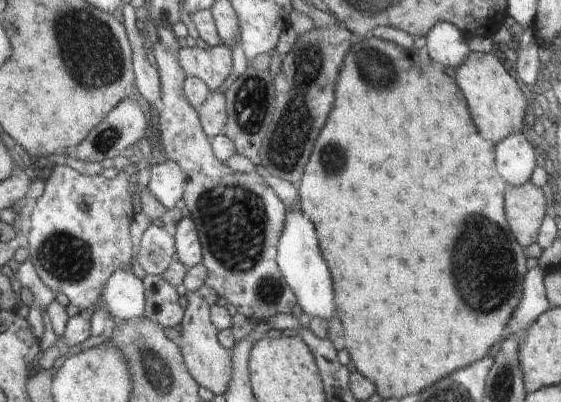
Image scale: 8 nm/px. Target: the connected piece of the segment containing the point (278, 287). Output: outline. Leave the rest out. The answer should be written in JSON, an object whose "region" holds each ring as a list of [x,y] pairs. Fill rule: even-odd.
{"region":[[[160,21],[157,28],[158,42],[151,44],[158,74],[161,82],[161,95],[158,100],[159,116],[158,129],[161,132],[162,147],[168,160],[177,162],[186,173],[187,184],[181,206],[194,221],[198,238],[203,250],[202,264],[207,268],[206,286],[214,288],[218,296],[226,298],[237,312],[255,323],[272,319],[273,316],[292,314],[296,306],[293,289],[286,284],[281,269],[277,264],[279,239],[285,228],[286,208],[274,194],[274,190],[262,180],[262,176],[251,173],[234,172],[228,165],[217,159],[212,152],[211,140],[204,132],[200,113],[189,103],[184,91],[184,82],[187,79],[179,63],[179,50],[183,43],[174,31],[164,21]]]}

